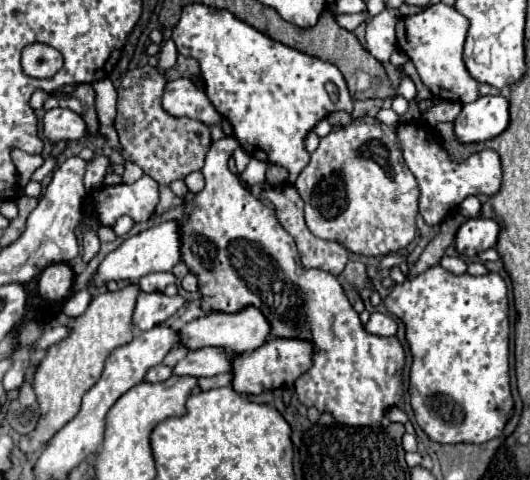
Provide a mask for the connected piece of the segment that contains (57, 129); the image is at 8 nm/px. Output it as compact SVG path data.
M63 107L49 109L45 113L43 127L45 127L45 135L51 143L57 143L61 139L77 141L87 135L87 125L85 125L83 117L71 109L63 109Z

